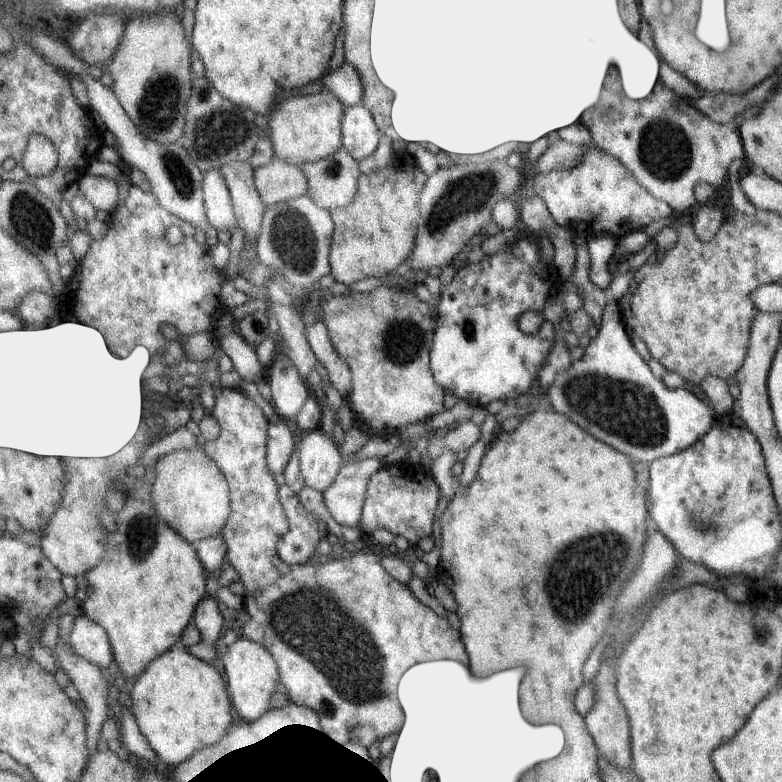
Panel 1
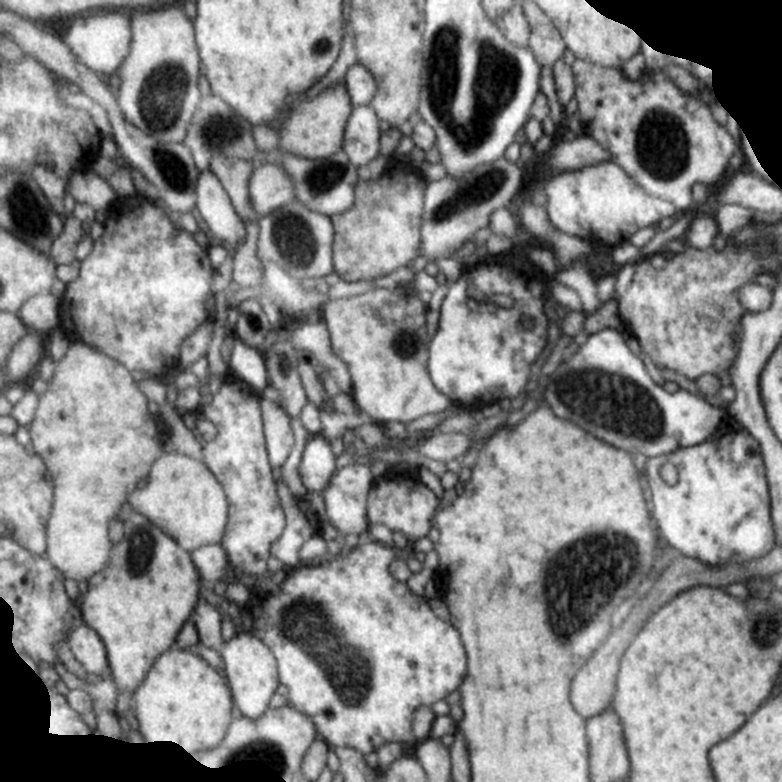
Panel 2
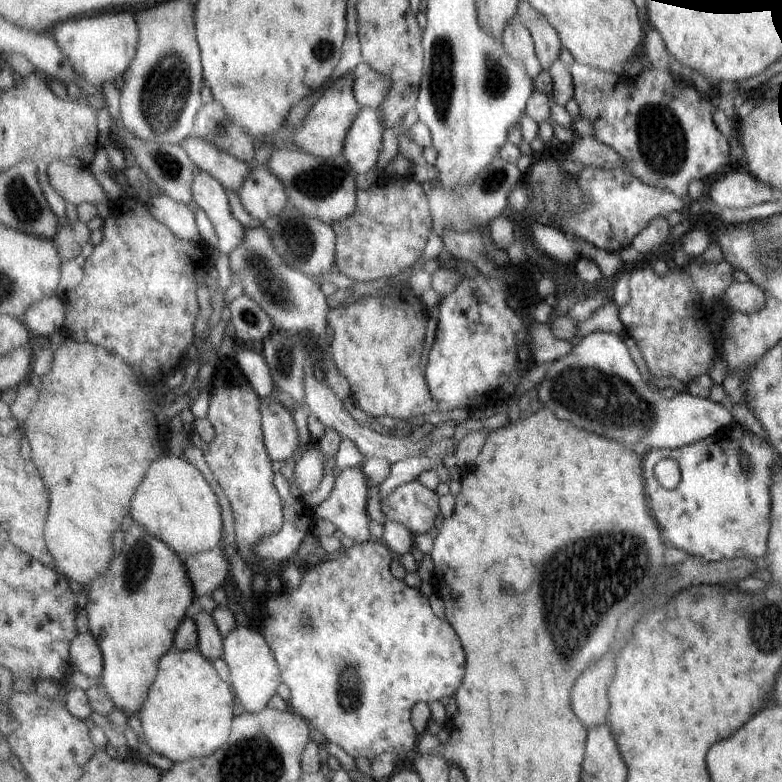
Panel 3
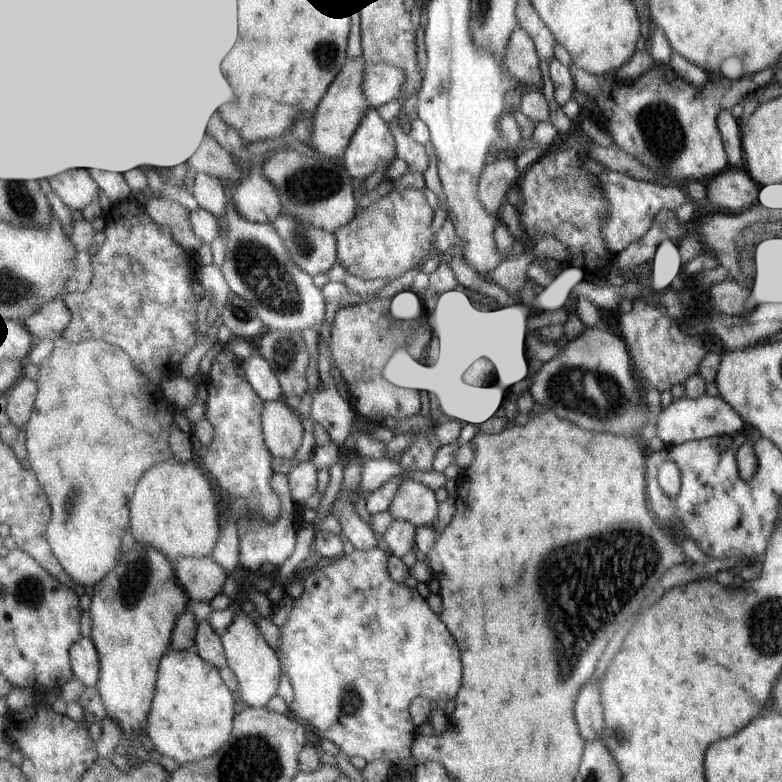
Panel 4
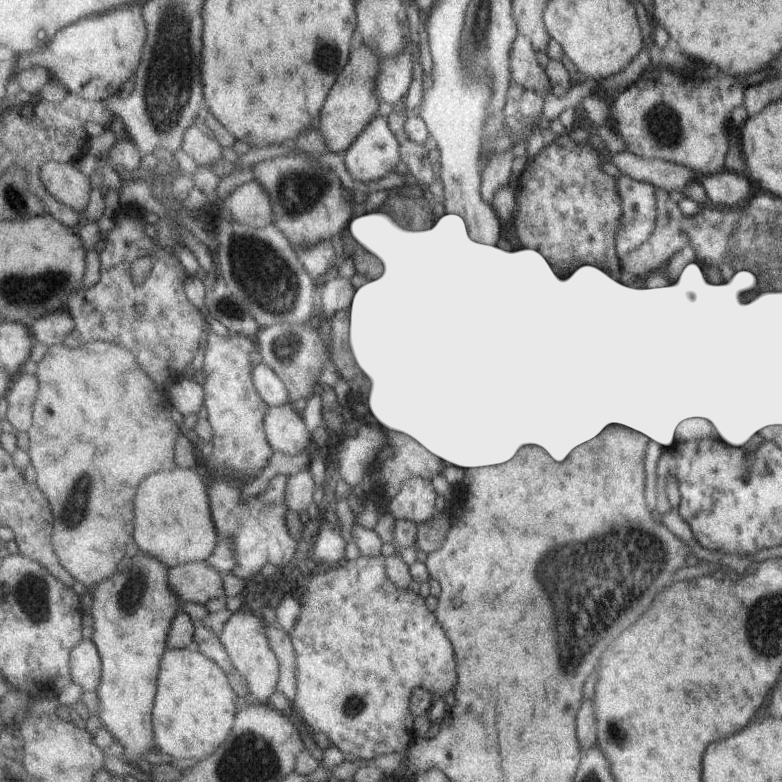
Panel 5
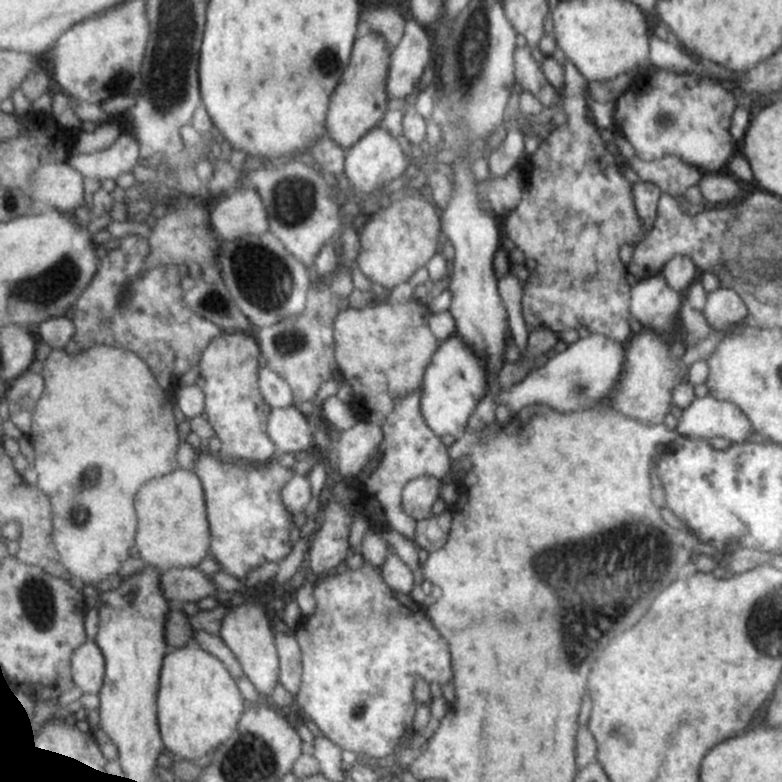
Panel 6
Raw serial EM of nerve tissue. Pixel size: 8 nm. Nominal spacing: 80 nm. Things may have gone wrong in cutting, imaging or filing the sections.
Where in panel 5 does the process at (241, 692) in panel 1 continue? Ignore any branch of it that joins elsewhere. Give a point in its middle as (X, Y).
(245, 636)

